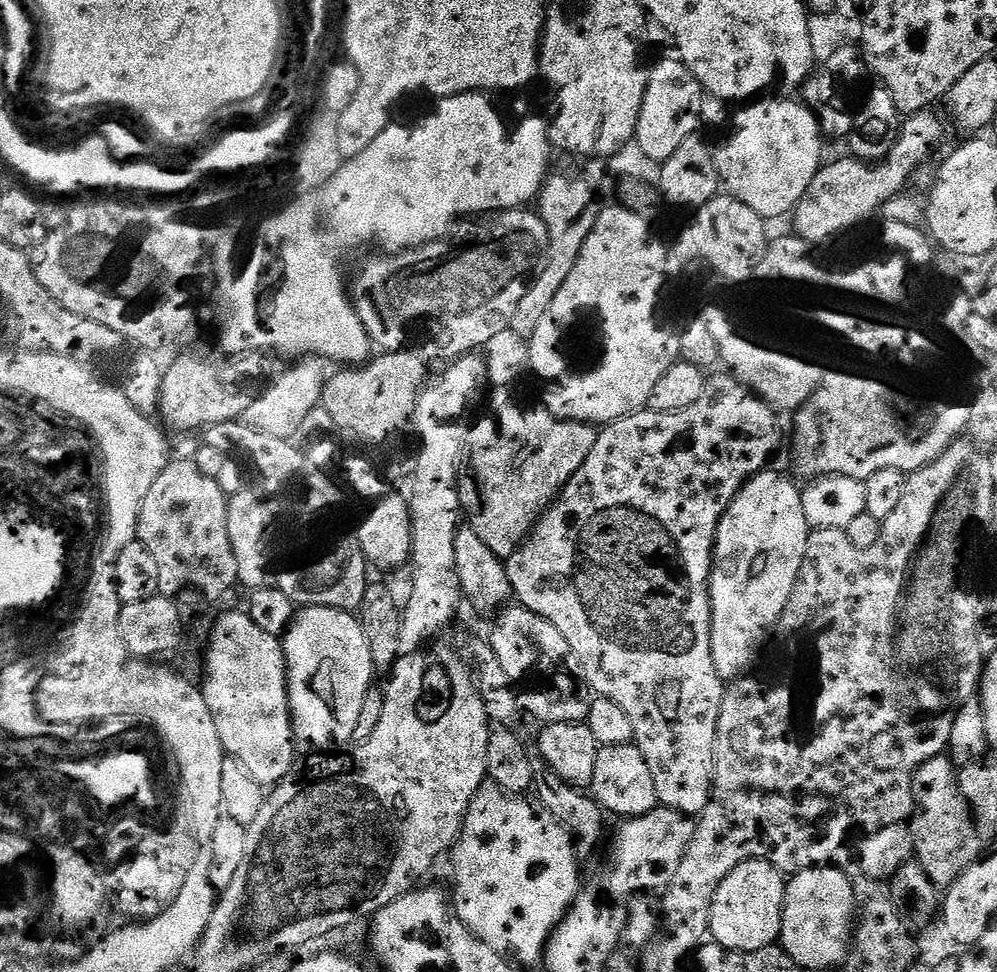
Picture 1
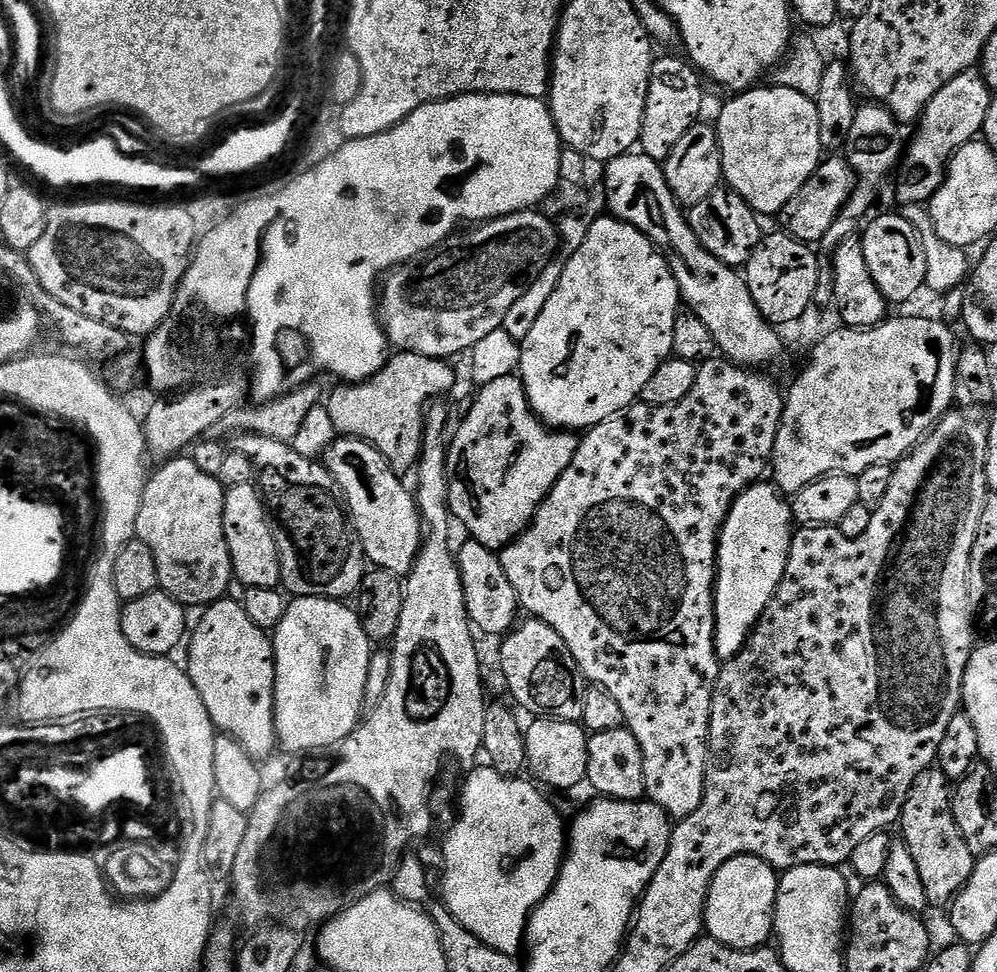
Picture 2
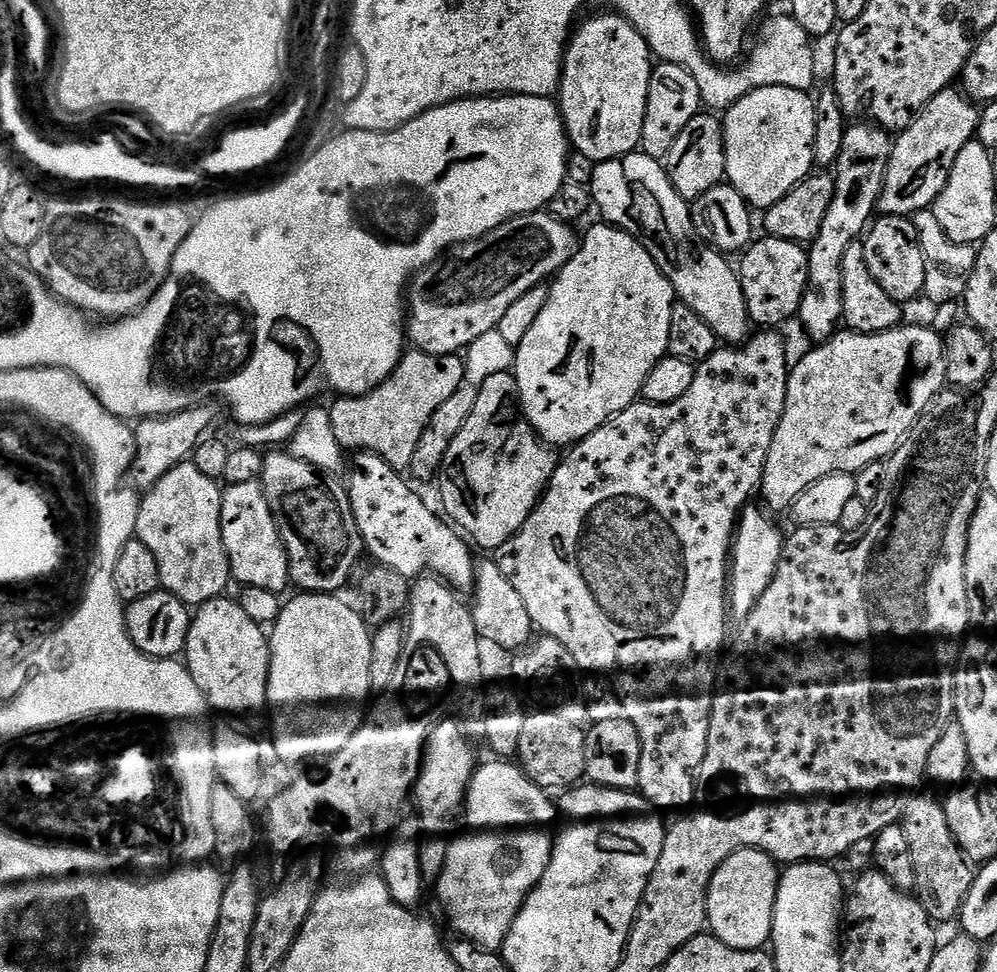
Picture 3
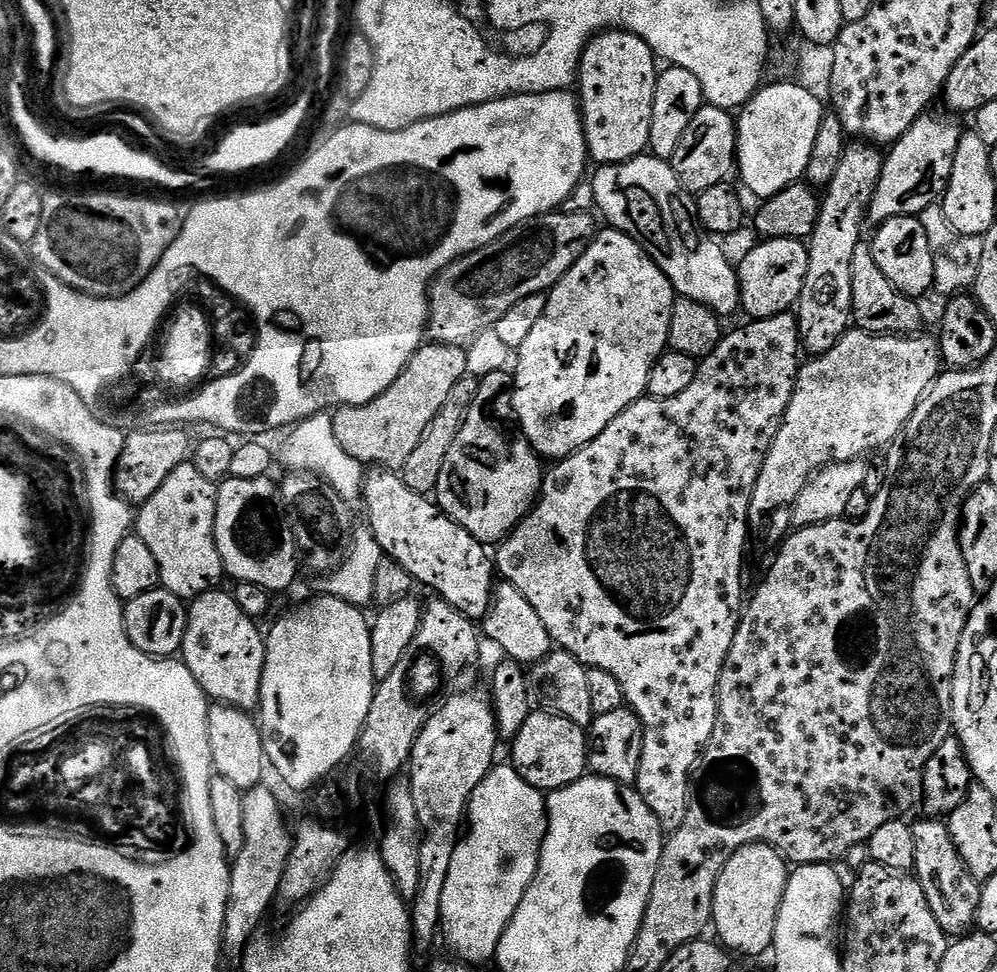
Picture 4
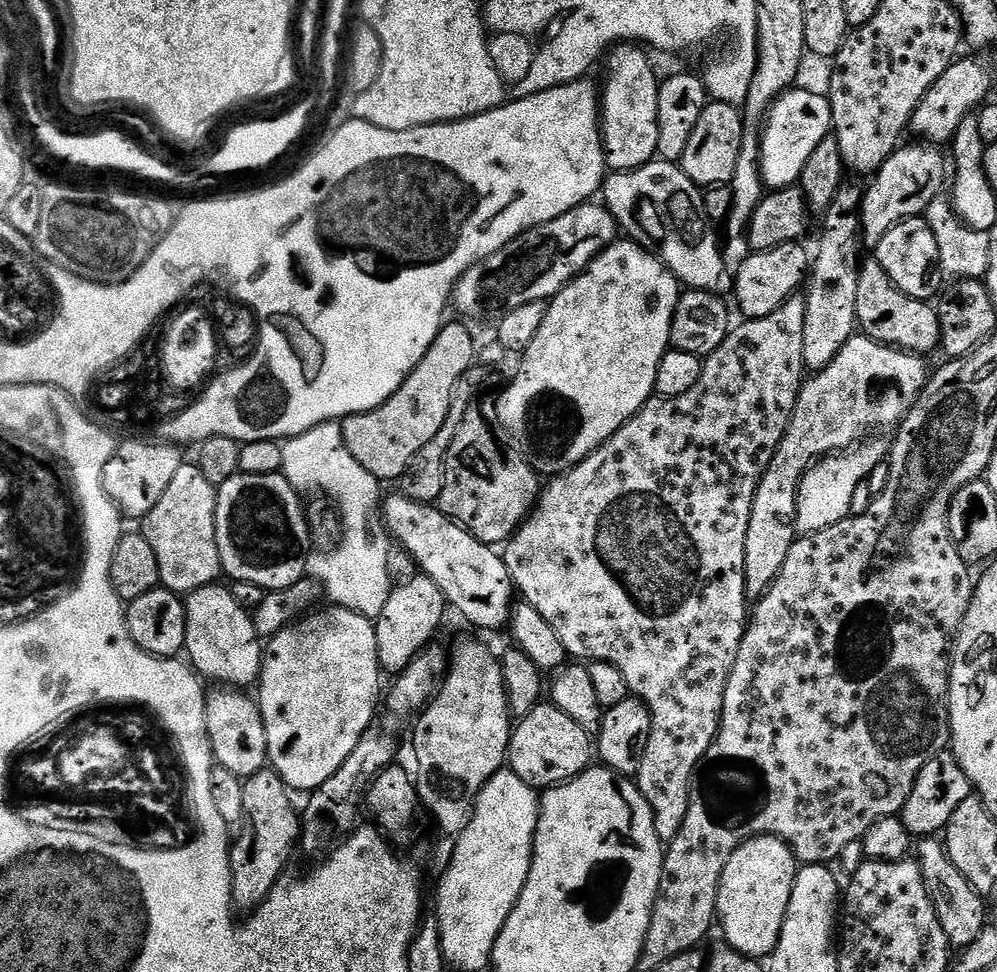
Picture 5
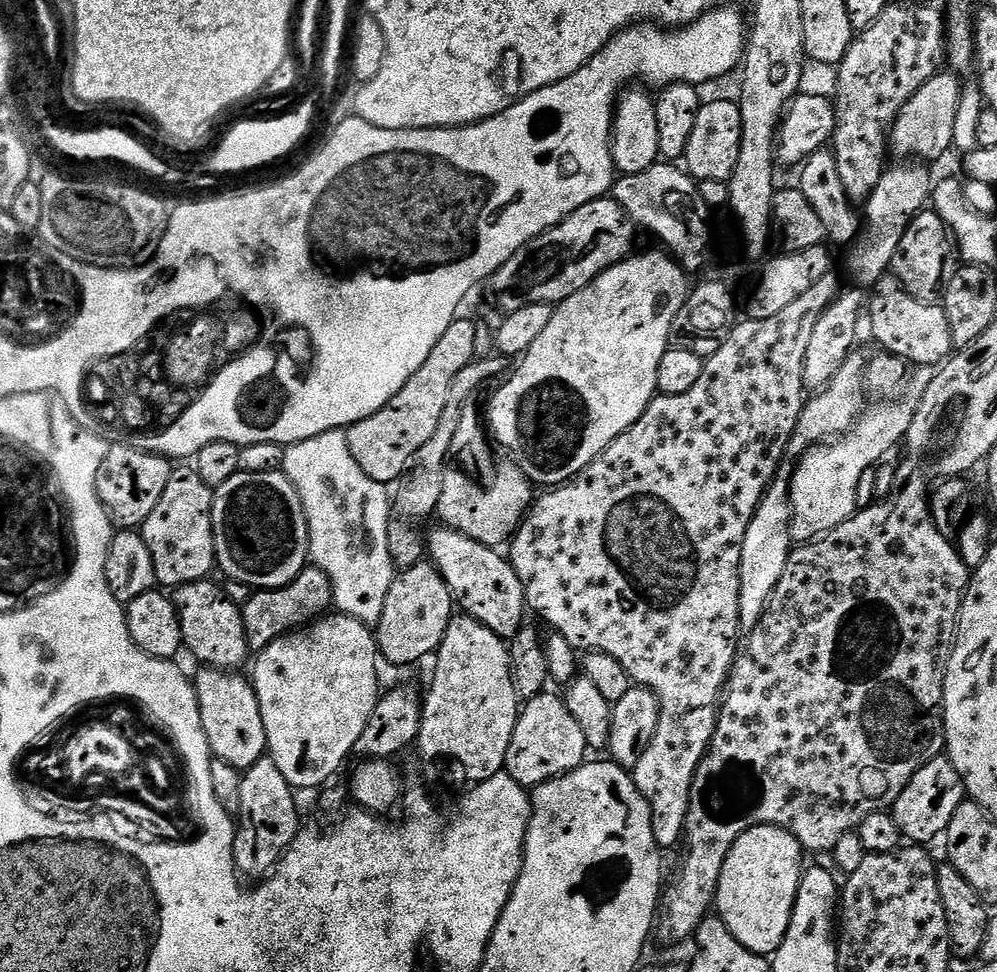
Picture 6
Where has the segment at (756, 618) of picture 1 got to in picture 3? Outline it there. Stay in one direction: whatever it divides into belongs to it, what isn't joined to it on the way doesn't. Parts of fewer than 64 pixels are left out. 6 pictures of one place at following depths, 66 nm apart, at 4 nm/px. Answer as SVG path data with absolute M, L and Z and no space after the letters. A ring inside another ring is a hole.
M749 506L740 514L740 523L736 525L736 535L730 553L730 612L733 617L743 618L754 610L758 598L766 594L766 586L776 573L780 555L784 549L785 537L780 536L776 524L767 511Z

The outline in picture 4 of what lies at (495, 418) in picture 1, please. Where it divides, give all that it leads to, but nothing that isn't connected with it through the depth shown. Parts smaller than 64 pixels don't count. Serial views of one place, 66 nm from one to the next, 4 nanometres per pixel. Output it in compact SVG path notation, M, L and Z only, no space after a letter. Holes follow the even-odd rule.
M503 370L486 374L479 381L480 385L478 386L476 401L470 406L470 410L464 419L464 425L458 430L458 438L454 438L454 446L450 446L450 454L446 454L446 462L442 462L442 474L438 474L434 500L441 511L457 523L458 526L464 527L483 545L492 546L508 537L522 523L524 517L532 511L539 497L540 488L544 485L546 468L542 463L541 457L537 456L535 450L529 446L523 435L507 436L488 417L488 412L484 409L484 404L498 399L504 391L506 391L505 393L509 391L509 373Z

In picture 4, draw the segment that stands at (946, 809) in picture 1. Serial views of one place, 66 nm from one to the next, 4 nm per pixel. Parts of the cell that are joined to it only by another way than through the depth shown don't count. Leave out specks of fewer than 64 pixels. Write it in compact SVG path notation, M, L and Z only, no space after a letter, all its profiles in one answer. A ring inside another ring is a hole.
M920 818L912 824L914 834L914 875L922 886L922 894L926 894L926 902L930 902L930 911L938 918L938 926L942 926L949 938L968 935L976 928L976 915L980 901L981 881L976 880L966 870L966 862L958 854L958 846L954 846L954 838L950 838L947 823L940 818Z

